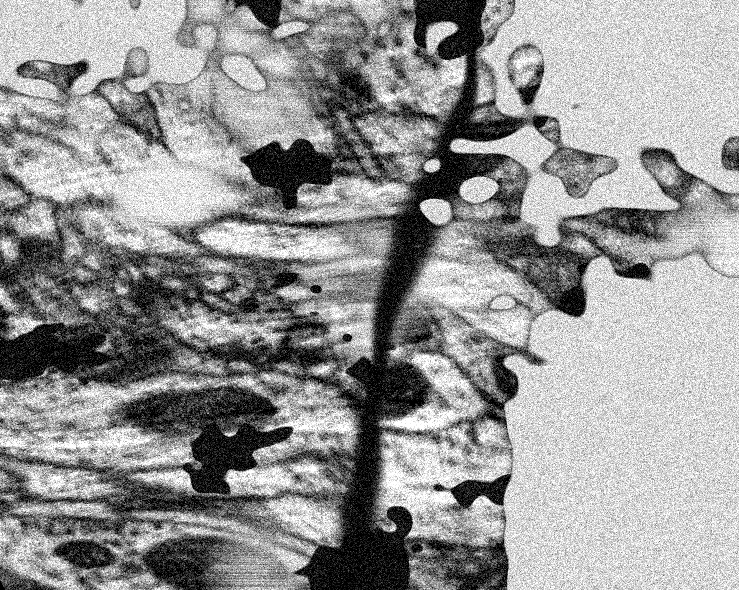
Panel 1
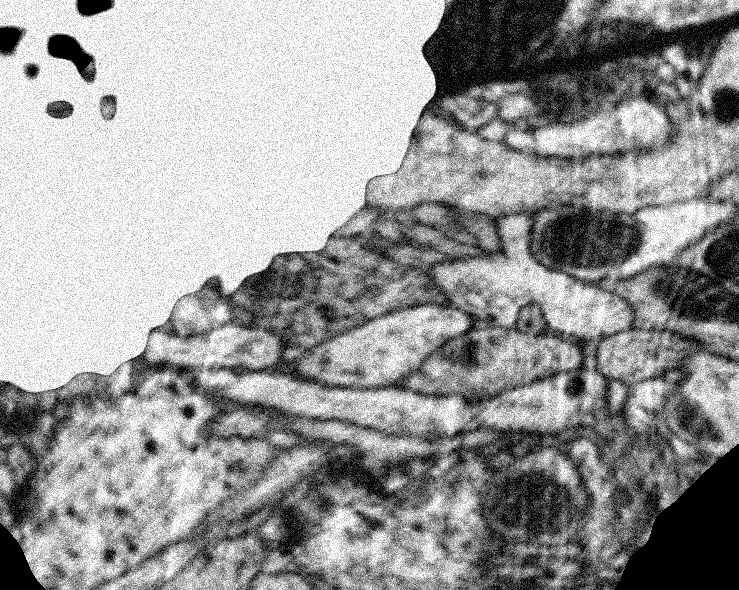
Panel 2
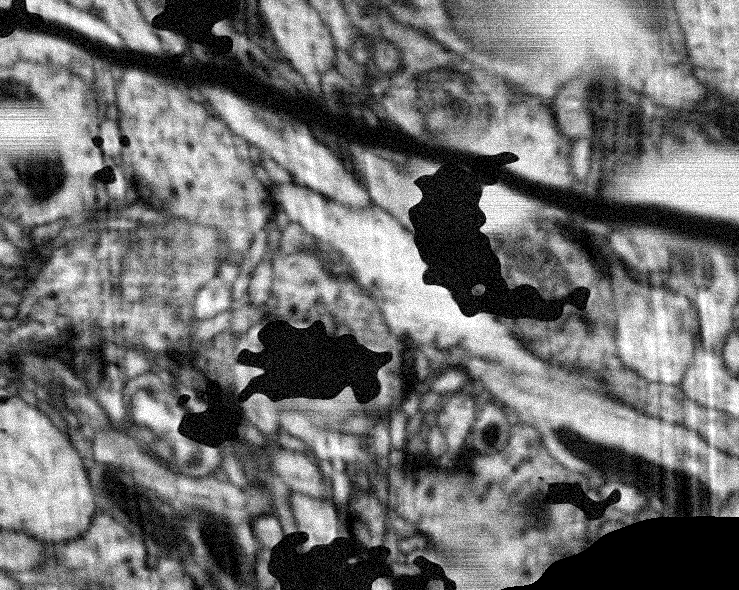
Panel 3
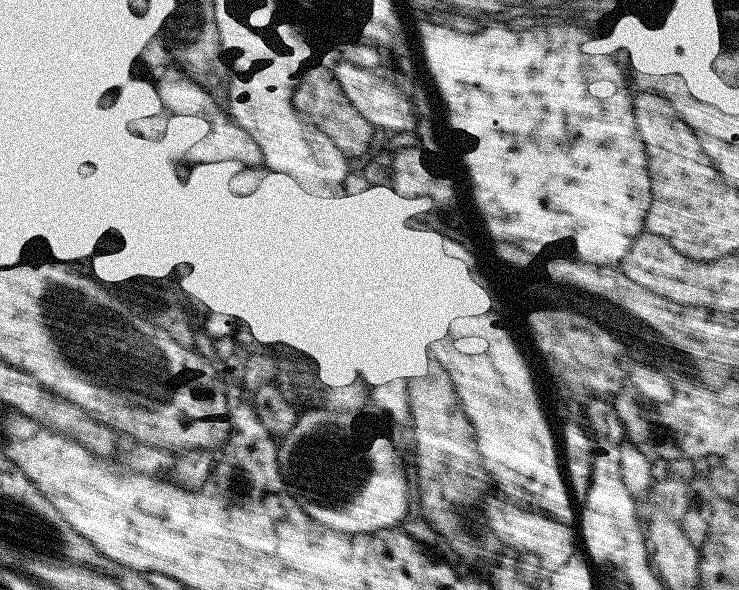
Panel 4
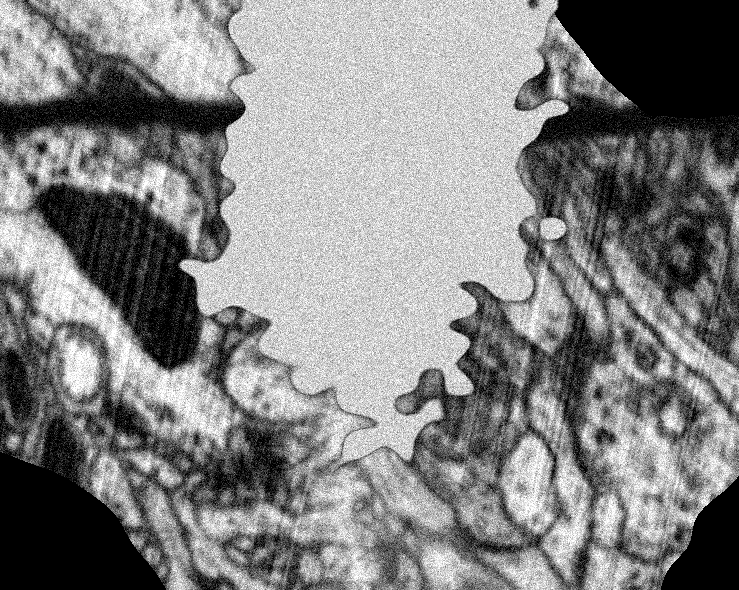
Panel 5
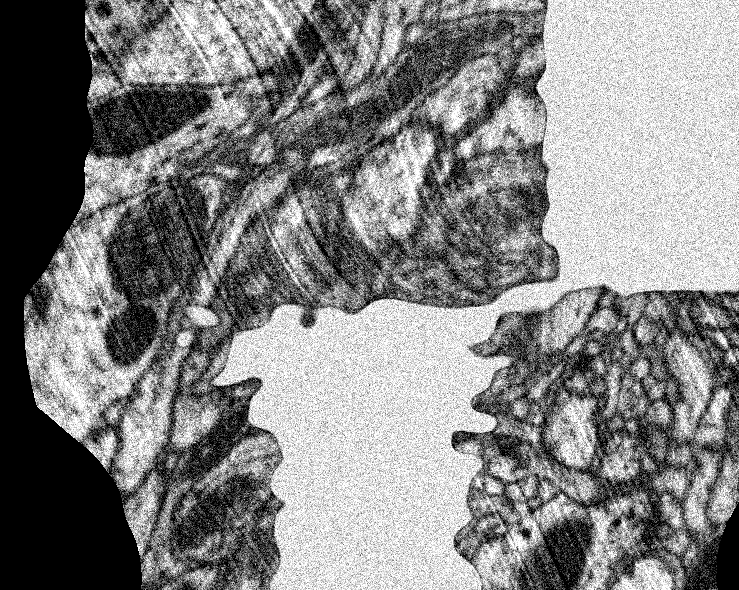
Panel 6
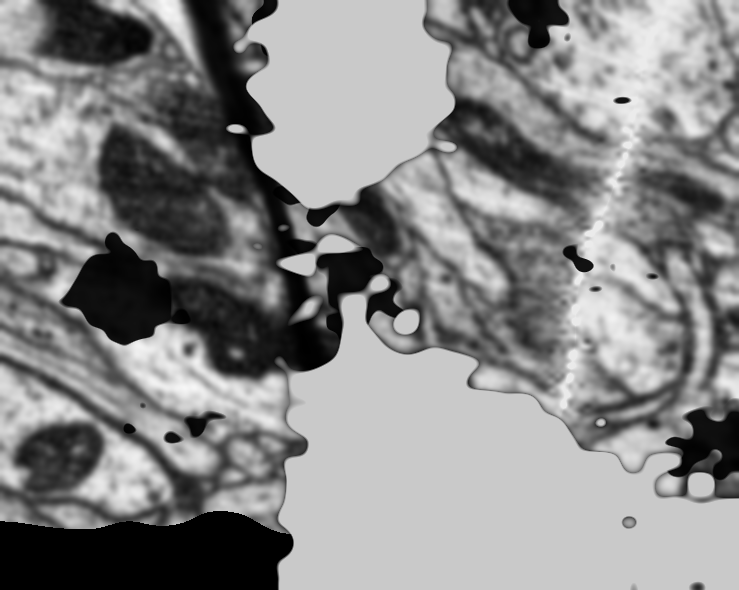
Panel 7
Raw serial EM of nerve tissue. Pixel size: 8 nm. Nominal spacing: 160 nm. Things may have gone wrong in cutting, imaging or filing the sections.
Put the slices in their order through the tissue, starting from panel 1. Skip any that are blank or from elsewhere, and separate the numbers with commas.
1, 4, 7, 2, 5, 6, 3

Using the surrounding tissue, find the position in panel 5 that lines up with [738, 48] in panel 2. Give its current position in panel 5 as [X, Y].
[130, 57]

